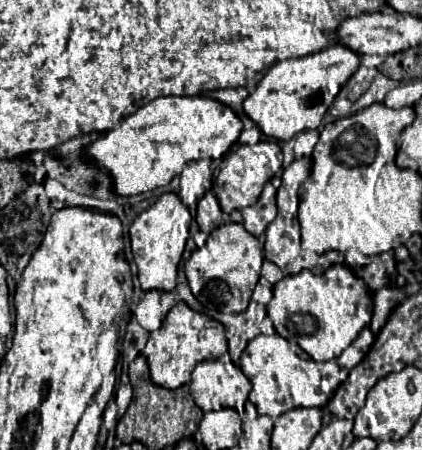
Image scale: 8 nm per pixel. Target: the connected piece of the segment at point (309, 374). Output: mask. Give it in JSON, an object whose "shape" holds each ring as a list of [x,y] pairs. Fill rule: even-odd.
{"shape":[[[365,327],[363,333],[359,333],[359,337],[339,357],[317,363],[301,357],[297,353],[299,345],[295,341],[289,341],[281,335],[259,335],[249,341],[239,363],[253,387],[249,393],[249,401],[257,407],[259,415],[271,417],[271,421],[295,407],[323,407],[331,399],[335,389],[347,379],[347,373],[369,353],[371,345],[373,333]]]}

